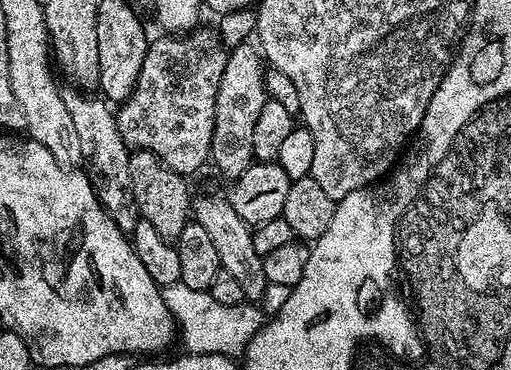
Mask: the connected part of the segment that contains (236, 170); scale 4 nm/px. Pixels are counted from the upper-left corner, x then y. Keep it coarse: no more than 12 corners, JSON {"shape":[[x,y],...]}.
{"shape":[[256,41],[227,56],[212,165],[226,179],[253,165],[267,95]]}

